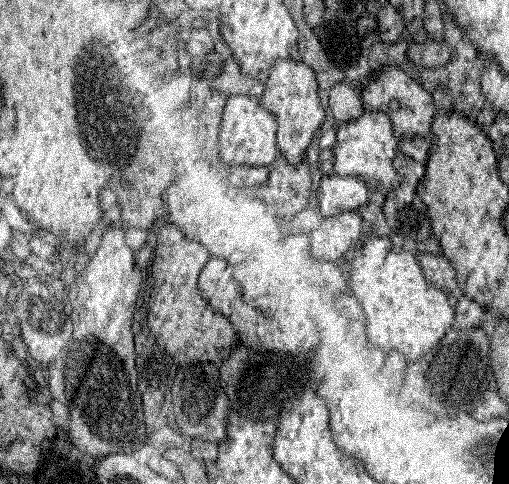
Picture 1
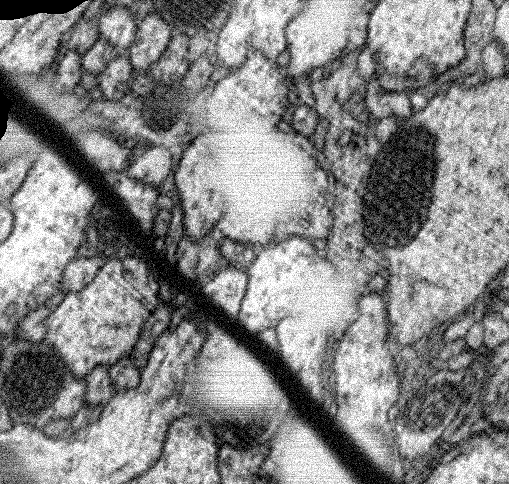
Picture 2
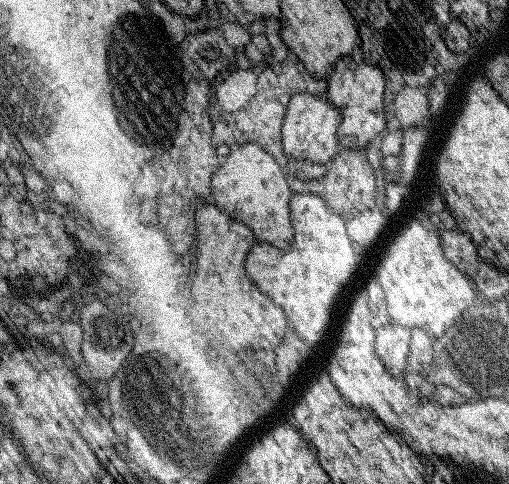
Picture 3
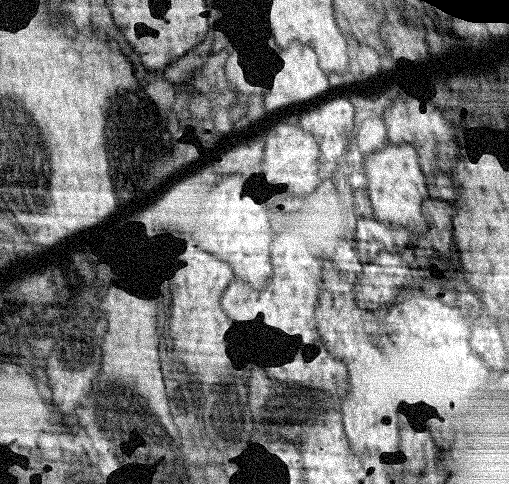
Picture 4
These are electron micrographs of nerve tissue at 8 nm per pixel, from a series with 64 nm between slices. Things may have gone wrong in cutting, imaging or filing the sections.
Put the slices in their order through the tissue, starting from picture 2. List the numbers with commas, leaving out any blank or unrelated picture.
2, 1, 3, 4

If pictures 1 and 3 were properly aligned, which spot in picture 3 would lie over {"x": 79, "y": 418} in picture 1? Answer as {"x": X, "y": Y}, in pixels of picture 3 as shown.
{"x": 138, "y": 432}

